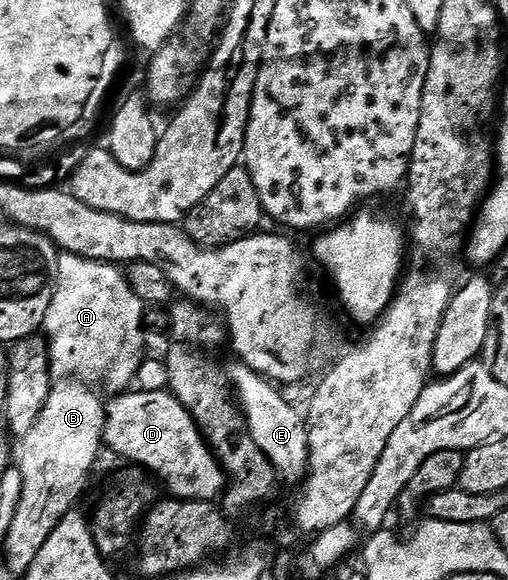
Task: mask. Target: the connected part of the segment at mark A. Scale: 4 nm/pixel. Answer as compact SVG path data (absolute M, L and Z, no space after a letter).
M59 253L58 276L44 327L44 337L50 347L51 375L58 380L81 380L87 384L103 382L108 389L114 390L110 392L125 391L137 379L138 370L147 353L146 334L142 331L142 310L144 304L136 292L132 292L126 283L125 273L117 265L93 262L91 258L81 258L75 254Z

